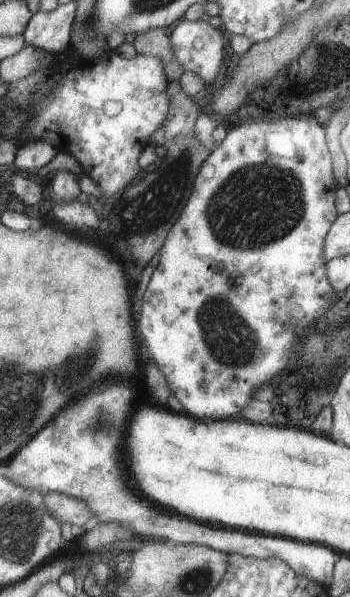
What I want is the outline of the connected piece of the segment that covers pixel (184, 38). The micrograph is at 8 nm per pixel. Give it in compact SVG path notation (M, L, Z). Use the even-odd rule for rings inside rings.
M182 19L170 29L169 39L179 65L186 71L194 71L199 74L205 80L205 84L210 86L210 82L214 84L222 78L220 70L223 66L224 55L227 54L228 44L228 40L224 38L225 35L220 29L213 28L207 21Z

